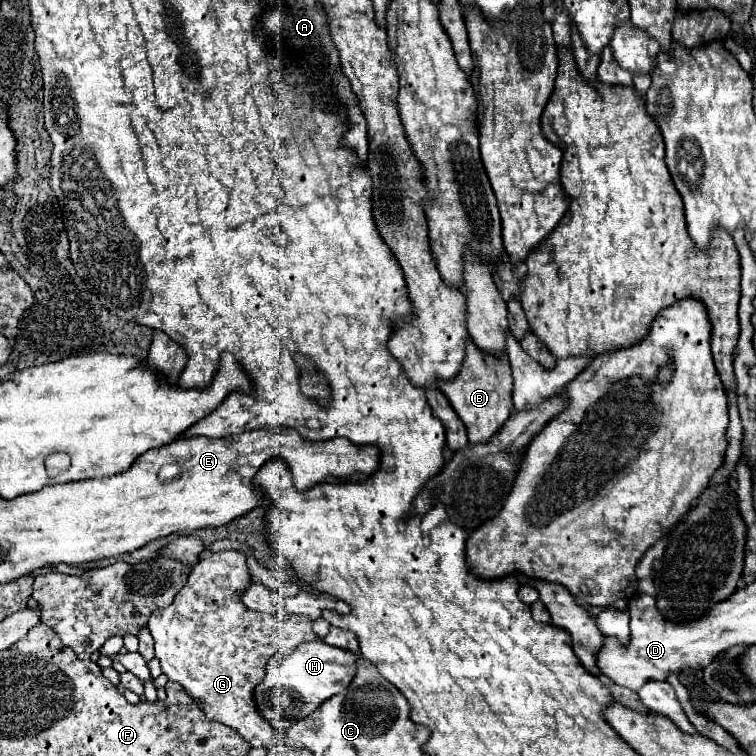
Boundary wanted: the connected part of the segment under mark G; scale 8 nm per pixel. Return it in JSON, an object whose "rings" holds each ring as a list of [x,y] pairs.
{"rings":[[[213,553],[191,569],[189,581],[175,601],[167,609],[157,609],[147,627],[155,639],[155,657],[163,673],[179,683],[189,697],[195,697],[207,717],[235,729],[249,745],[267,749],[279,743],[279,731],[257,713],[253,689],[263,681],[267,661],[273,655],[289,655],[299,643],[317,637],[307,617],[279,619],[247,609],[241,603],[241,593],[249,583],[245,553]]]}

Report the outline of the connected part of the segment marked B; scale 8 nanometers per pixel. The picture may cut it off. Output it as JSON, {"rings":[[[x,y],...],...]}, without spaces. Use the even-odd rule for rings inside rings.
{"rings":[[[471,339],[467,341],[465,351],[467,353],[461,365],[461,373],[457,373],[453,381],[445,381],[445,385],[441,385],[441,391],[447,395],[455,413],[465,423],[469,433],[469,443],[483,443],[493,433],[497,433],[501,425],[505,425],[505,421],[511,417],[513,377],[507,357],[489,357],[489,353],[481,353],[481,349],[477,349]]]}

